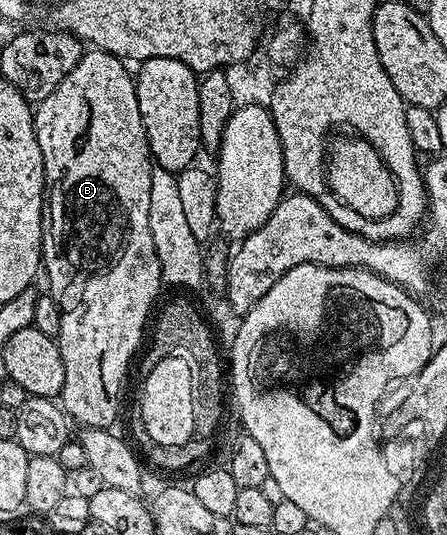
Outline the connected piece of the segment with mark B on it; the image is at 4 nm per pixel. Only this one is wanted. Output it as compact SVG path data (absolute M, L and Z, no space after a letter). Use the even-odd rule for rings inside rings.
M89 48L82 53L79 64L63 76L59 88L51 92L51 96L44 98L42 102L36 103L33 115L33 127L35 136L39 140L39 148L43 152L43 164L45 165L45 184L49 191L47 194L47 225L43 230L43 241L41 253L43 255L43 274L49 277L48 293L57 302L61 309L61 327L56 336L56 344L61 349L63 356L63 388L59 395L60 405L66 415L78 427L88 428L100 426L102 428L112 427L117 413L121 410L121 389L125 386L125 373L129 370L129 361L133 353L142 345L141 333L146 333L147 323L150 321L149 309L157 298L157 293L163 290L161 281L161 269L159 268L159 256L155 252L155 240L151 240L151 228L149 217L151 216L151 172L154 163L151 161L147 136L143 128L143 120L139 112L139 100L137 99L137 84L134 75L129 74L130 67L122 59L114 54L108 54L106 50Z

